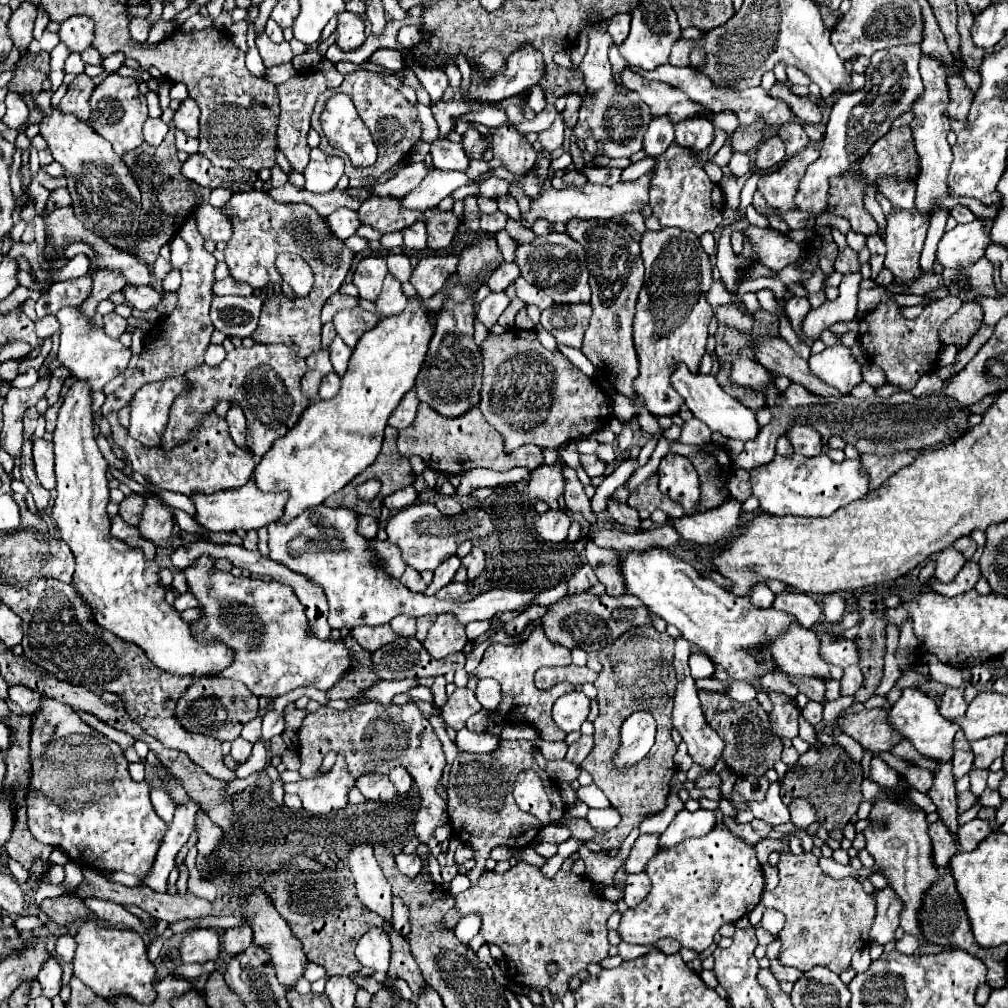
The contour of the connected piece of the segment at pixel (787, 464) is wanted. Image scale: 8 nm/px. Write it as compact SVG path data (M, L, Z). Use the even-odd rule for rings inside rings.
M798 454L788 458L774 456L770 464L750 470L750 482L754 496L760 500L760 508L774 516L830 516L868 492L868 480L860 472L858 460L834 464L826 454L814 458Z

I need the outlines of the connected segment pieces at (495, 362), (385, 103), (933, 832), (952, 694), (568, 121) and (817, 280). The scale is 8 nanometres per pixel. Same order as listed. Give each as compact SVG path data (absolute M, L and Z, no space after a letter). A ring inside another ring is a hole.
M510 328L500 336L490 334L482 342L482 356L484 356L484 372L482 372L482 390L480 390L480 410L486 418L486 422L492 424L504 436L508 452L522 444L536 444L540 448L560 450L566 442L572 442L580 436L594 434L598 428L602 428L600 422L610 418L610 400L604 396L604 392L600 388L596 388L596 384L588 376L584 376L564 354L546 350L538 342L534 330ZM518 404L550 404L548 412L544 412L544 414L556 414L558 418L554 422L546 420L544 424L530 426L530 428L510 426L510 424L506 424L506 414L518 414Z
M356 70L352 74L346 74L344 82L336 88L336 92L344 92L352 98L360 118L370 128L374 142L378 146L376 164L372 164L368 168L354 168L352 164L346 164L346 176L348 178L362 178L362 176L378 178L380 174L390 170L394 164L404 160L406 154L412 150L412 146L420 140L420 122L418 122L416 108L398 90L384 84L384 80L380 76L376 76L374 72Z
M942 820L934 822L930 826L930 838L932 838L932 850L934 850L934 864L938 868L946 866L950 862L950 858L958 852L958 836L950 830L946 830L946 826L942 824Z
M946 688L944 696L942 696L940 714L942 714L946 720L950 720L950 722L954 722L954 720L958 720L958 718L962 718L962 716L966 714L968 704L964 702L962 692L964 692L962 688Z
M568 94L568 102L566 102L566 108L562 112L562 120L564 120L564 124L568 128L574 128L576 126L578 108L580 108L580 96L578 94Z
M817 268L813 273L813 276L809 280L801 283L801 285L806 288L810 293L817 293L822 290L824 286L824 279L825 276L823 272L820 268Z

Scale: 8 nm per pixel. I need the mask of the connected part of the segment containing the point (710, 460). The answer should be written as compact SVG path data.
M672 444L670 452L680 452L682 456L690 458L696 472L700 474L700 510L710 510L720 506L728 498L728 474L730 474L730 456L718 444L704 444L704 446L688 446L688 444Z

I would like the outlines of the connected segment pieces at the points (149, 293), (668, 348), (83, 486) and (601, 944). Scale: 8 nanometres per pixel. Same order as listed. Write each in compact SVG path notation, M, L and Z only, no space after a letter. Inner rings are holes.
M128 284L122 292L126 296L128 305L134 306L138 310L156 308L164 300L164 292L160 292L152 286L132 286L132 284Z
M660 228L658 232L646 230L640 240L642 260L646 266L646 282L638 296L636 316L634 316L634 344L640 358L640 374L634 380L634 390L644 396L646 408L654 416L672 416L682 406L682 396L670 386L670 374L678 362L684 362L690 372L698 372L700 356L706 350L708 340L708 324L712 318L712 306L708 302L708 290L712 286L712 266L710 256L700 246L700 238L692 232L684 232L680 228Z
M74 380L70 386L54 428L56 448L56 502L52 518L56 520L62 540L76 556L74 588L92 606L94 620L126 642L138 644L158 668L176 676L212 676L232 660L230 648L220 642L200 644L192 638L188 624L164 600L164 586L158 582L160 566L144 560L138 548L126 546L110 534L106 514L108 498L108 464L98 450L92 434L92 394L88 380Z
M518 862L508 872L484 872L482 876L482 902L466 902L466 906L458 906L460 916L464 914L480 914L482 928L480 934L488 944L496 944L502 948L506 962L512 966L512 982L524 988L532 990L548 990L552 1000L562 1000L568 982L572 976L578 976L578 972L586 970L590 964L598 964L608 956L610 942L608 942L608 928L606 920L616 910L614 902L608 902L600 898L594 890L592 896L592 884L586 876L576 876L574 872L560 870L552 878L542 874L538 866L530 866L524 862ZM556 962L560 966L560 972L556 978L550 978L546 974L546 964Z

